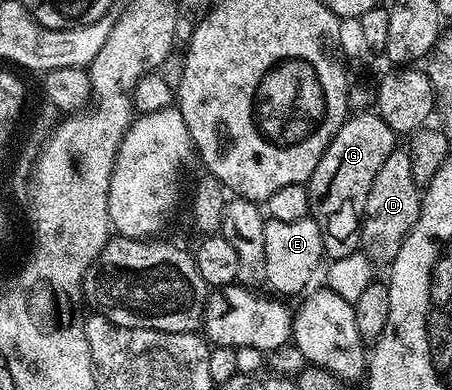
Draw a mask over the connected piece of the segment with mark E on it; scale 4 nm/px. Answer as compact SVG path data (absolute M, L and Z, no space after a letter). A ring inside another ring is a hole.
M310 218L297 222L277 222L268 219L264 232L265 267L268 275L266 287L271 287L275 291L272 293L283 298L299 295L302 297L304 294L310 293L320 283L321 269L325 264L321 230L317 226L317 222Z

